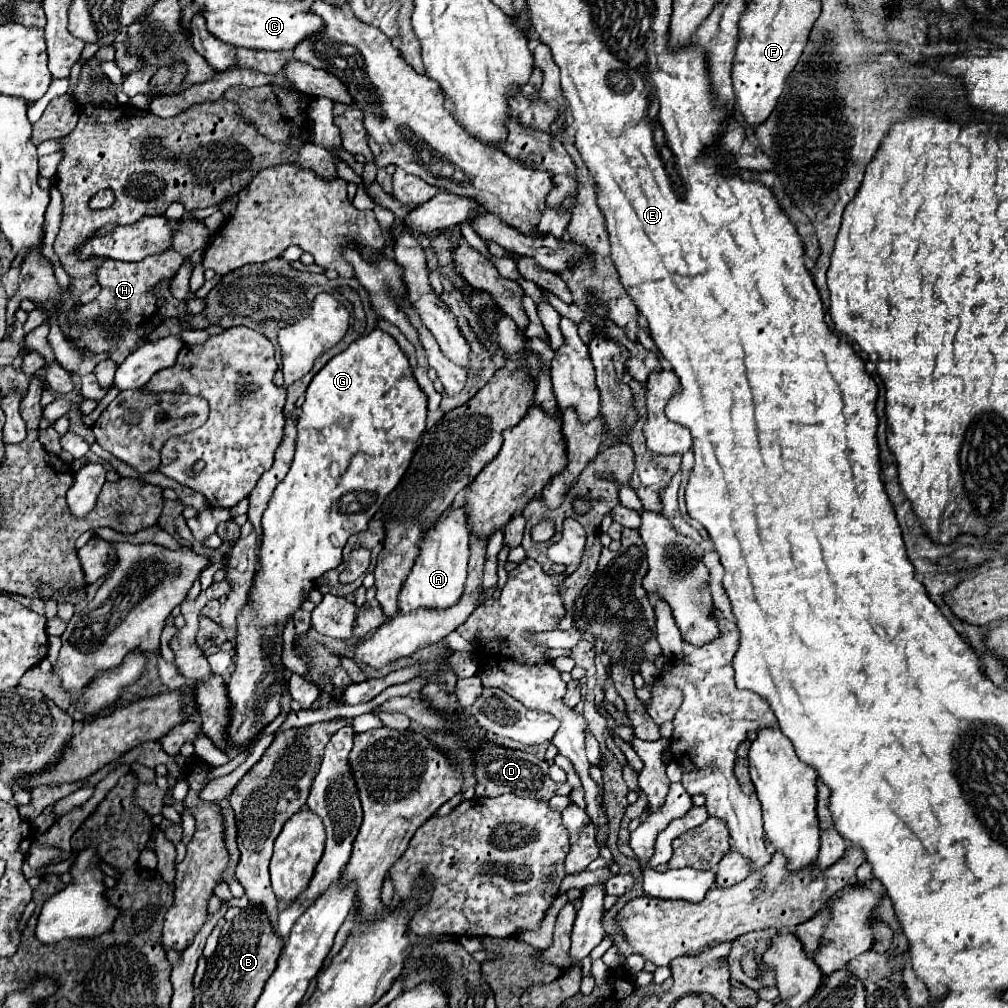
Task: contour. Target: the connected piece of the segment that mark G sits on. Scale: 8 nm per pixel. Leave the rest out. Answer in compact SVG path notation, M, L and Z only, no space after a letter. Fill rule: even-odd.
M375 329L371 335L359 337L355 343L351 343L347 351L333 357L313 377L301 409L303 413L297 425L299 437L295 457L289 473L275 487L267 509L263 511L263 533L257 553L259 567L249 591L249 605L245 605L245 609L241 609L241 617L237 617L237 643L233 655L235 671L227 681L229 699L233 701L233 721L229 723L229 741L235 741L233 749L249 747L257 739L257 735L281 713L281 695L285 693L287 675L279 679L269 661L269 657L275 653L277 639L283 633L287 621L313 591L315 579L321 577L321 573L327 573L329 569L335 569L343 563L341 549L347 539L367 529L369 519L381 509L385 497L399 485L425 431L427 395L417 385L409 361L399 349L397 341L389 333ZM347 449L355 449L357 453L349 459L345 473L333 477L331 465L341 463L341 453Z

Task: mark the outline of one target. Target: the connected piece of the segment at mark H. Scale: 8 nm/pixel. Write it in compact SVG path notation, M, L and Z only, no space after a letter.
M169 249L165 253L145 257L137 263L121 263L121 261L105 261L97 269L97 283L101 285L101 293L95 301L79 305L73 315L69 315L69 331L75 347L89 349L91 353L107 353L115 365L121 365L127 355L131 355L139 347L139 333L137 329L147 323L153 313L157 313L157 297L155 287L171 279L181 263L185 261L183 255Z

